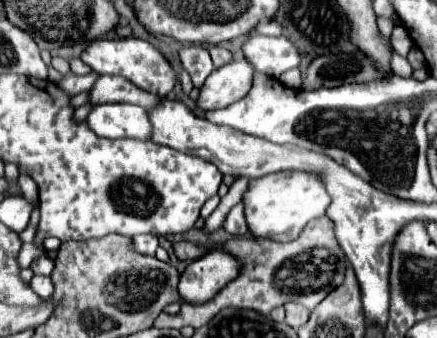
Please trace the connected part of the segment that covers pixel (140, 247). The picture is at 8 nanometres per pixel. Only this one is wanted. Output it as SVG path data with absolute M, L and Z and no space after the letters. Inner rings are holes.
M138 234L138 236L132 236L132 242L134 242L134 250L138 254L148 254L148 256L156 254L156 248L158 248L158 238L156 236Z

